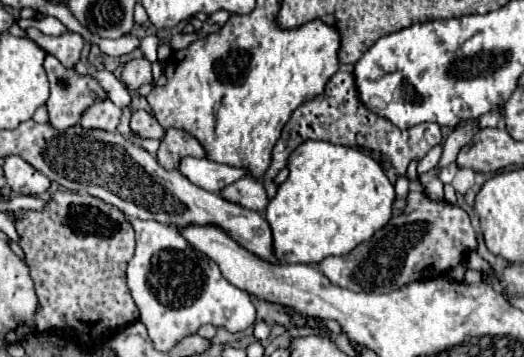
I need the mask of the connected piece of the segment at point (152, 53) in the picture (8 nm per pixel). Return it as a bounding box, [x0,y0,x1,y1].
[140,35,159,61]

